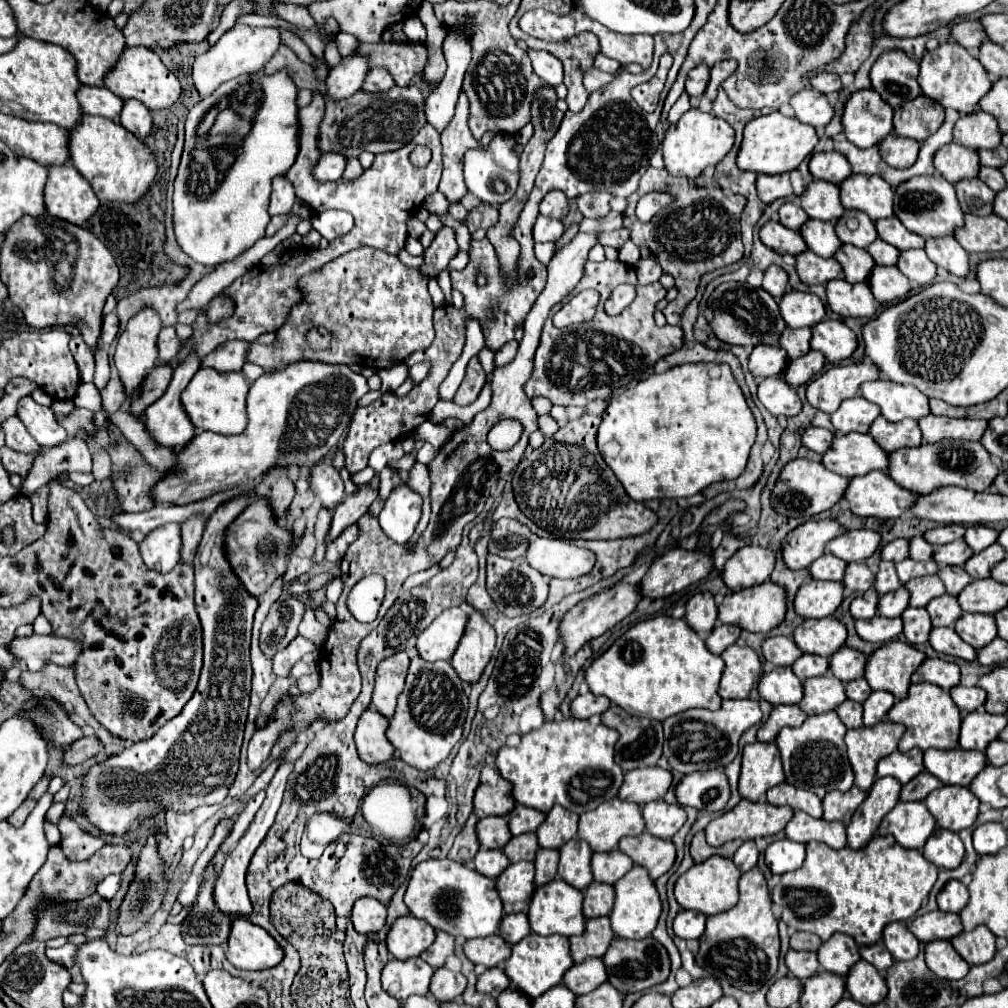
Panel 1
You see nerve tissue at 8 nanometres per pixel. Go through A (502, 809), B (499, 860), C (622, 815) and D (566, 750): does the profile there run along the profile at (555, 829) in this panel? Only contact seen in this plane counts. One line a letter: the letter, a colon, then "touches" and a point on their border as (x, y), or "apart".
A: apart
B: apart
C: touches (577, 825)
D: touches (563, 808)

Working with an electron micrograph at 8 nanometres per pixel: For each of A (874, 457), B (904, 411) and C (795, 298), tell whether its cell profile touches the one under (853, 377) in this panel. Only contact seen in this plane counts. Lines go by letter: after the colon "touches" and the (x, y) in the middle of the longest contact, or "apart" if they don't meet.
A: apart
B: touches (867, 381)
C: apart

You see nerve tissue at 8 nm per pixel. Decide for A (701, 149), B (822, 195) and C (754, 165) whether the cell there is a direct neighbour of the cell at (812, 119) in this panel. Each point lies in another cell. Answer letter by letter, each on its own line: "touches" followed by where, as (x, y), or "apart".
A: apart
B: apart
C: touches (805, 123)

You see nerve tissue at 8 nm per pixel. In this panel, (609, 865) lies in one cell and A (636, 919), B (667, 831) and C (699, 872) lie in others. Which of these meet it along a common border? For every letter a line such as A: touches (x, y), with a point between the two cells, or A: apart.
A: touches (624, 874)
B: apart
C: apart

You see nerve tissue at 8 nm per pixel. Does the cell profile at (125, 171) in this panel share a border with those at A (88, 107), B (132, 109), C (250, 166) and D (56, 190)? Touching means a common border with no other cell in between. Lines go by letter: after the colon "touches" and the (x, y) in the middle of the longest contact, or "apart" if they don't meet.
A: touches (102, 117)
B: touches (130, 132)
C: apart
D: touches (86, 180)

